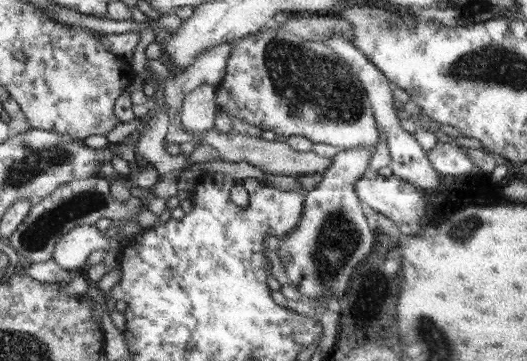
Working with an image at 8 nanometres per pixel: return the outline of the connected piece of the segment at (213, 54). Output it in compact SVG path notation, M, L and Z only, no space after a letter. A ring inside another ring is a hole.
M234 41L216 45L199 55L189 67L174 72L171 79L165 79L162 85L162 101L168 107L168 115L174 116L180 111L184 96L203 84L218 86L226 74L226 61Z

